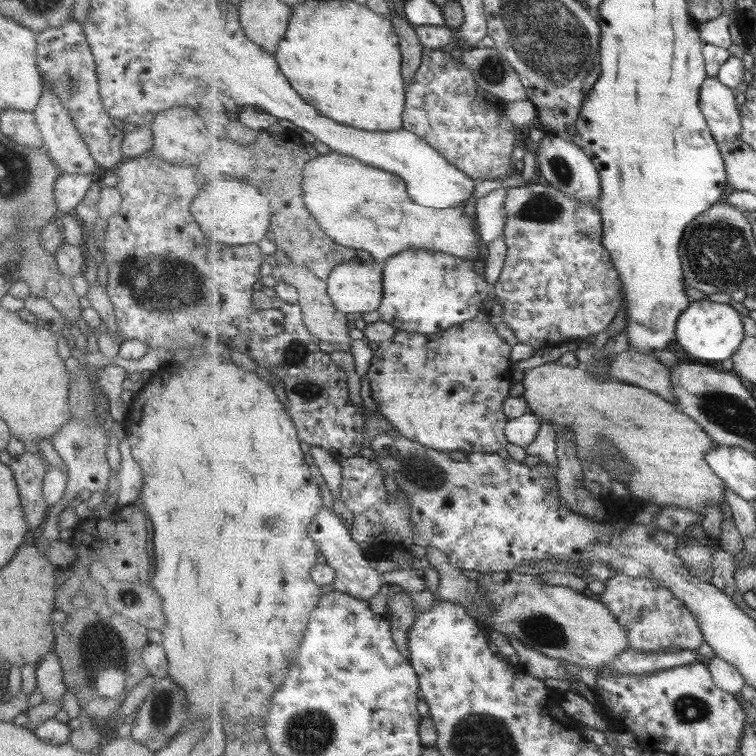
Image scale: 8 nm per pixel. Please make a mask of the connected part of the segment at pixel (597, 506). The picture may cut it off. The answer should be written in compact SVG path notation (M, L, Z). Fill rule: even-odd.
M564 428L557 434L557 482L559 482L559 494L563 502L577 511L579 514L593 518L597 522L603 522L607 516L607 505L597 496L585 490L585 472L583 461L579 459L574 442L574 432L570 428Z

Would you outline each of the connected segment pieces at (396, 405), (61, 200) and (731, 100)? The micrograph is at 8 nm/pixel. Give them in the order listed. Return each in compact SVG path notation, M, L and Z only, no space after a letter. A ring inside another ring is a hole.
M489 315L464 322L463 324L448 328L434 335L420 332L398 331L391 340L380 342L375 350L375 356L373 357L370 371L367 374L371 388L371 397L375 402L375 407L385 415L385 418L387 418L403 436L409 436L411 440L417 440L417 442L421 442L421 444L425 444L425 446L429 446L429 448L434 448L441 452L459 450L469 454L469 456L474 453L497 454L501 448L507 448L507 446L509 446L506 428L510 418L505 414L504 404L511 396L511 385L514 382L511 379L512 347L513 346L509 346L509 344L497 334L497 328L495 328L495 325L489 320Z
M61 172L54 182L53 194L56 207L61 212L72 214L94 180L92 175Z
M708 77L701 87L700 107L718 143L741 136L743 122L737 98L717 77Z

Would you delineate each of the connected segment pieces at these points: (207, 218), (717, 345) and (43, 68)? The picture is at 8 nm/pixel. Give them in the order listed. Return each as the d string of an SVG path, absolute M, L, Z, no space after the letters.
M239 179L211 180L202 185L203 192L192 198L191 216L198 224L205 238L211 242L228 244L229 246L245 246L261 242L269 237L272 225L272 204L269 197L259 192L255 185L241 182Z
M706 299L693 301L677 321L676 340L692 357L707 362L725 362L736 354L746 339L743 314L729 303Z
M70 19L57 28L46 28L36 33L36 65L43 83L50 86L59 102L67 109L77 132L81 134L90 155L97 166L103 166L106 172L125 160L121 154L120 142L124 132L115 128L111 118L105 113L98 95L98 80L95 63L87 40L76 21Z

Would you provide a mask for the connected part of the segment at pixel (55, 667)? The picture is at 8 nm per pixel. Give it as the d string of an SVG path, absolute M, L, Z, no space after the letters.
M50 650L35 666L36 689L41 693L43 702L54 702L61 700L61 696L66 689L62 681L62 670L58 663L57 655Z

